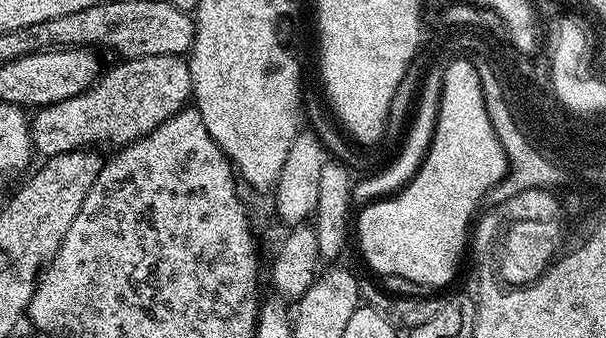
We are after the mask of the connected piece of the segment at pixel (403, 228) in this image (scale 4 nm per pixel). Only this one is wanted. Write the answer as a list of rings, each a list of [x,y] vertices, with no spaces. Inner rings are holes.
[[[456,59],[447,66],[441,81],[441,102],[437,126],[425,161],[416,175],[392,196],[369,202],[355,217],[355,233],[361,240],[361,253],[365,261],[381,273],[382,278],[399,275],[430,287],[445,285],[457,273],[457,264],[467,249],[467,238],[471,233],[473,212],[484,202],[485,196],[497,183],[504,179],[509,170],[508,157],[496,138],[495,130],[488,119],[487,107],[481,89],[479,71],[472,60]]]

